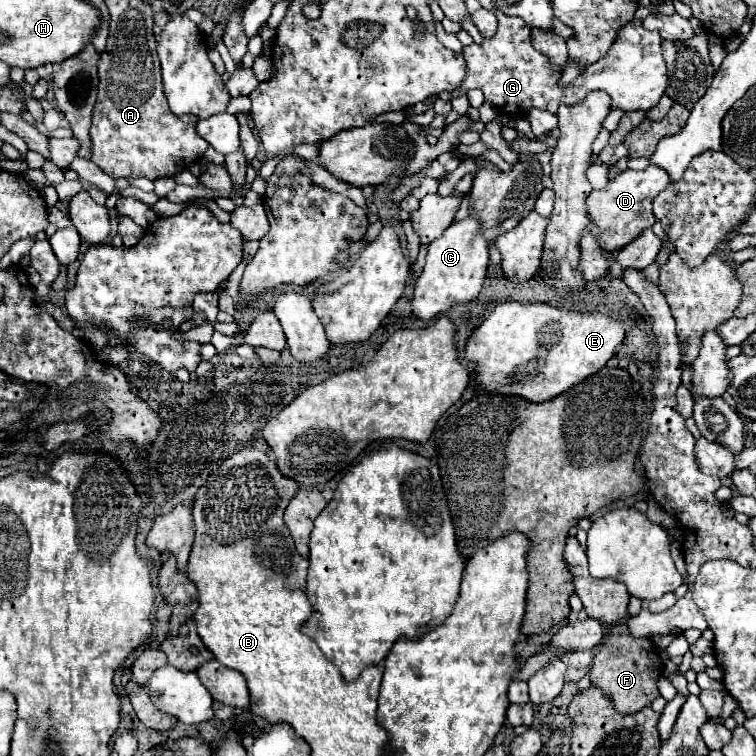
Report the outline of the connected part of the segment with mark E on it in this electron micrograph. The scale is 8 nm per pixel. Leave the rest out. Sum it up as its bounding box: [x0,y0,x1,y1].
[464,302,624,402]

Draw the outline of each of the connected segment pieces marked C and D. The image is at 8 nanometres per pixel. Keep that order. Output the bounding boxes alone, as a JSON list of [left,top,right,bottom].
[[412,218,488,320],[586,166,668,254]]

